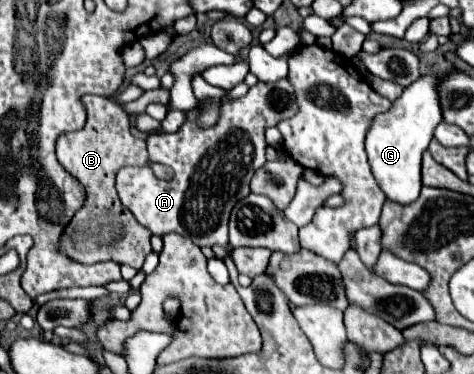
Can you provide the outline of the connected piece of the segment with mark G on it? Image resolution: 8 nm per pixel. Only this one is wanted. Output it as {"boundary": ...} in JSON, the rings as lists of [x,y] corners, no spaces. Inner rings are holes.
{"boundary":[[[431,72],[415,80],[411,86],[407,86],[399,96],[399,100],[395,100],[387,112],[375,116],[371,130],[367,132],[365,150],[369,156],[371,172],[379,188],[385,192],[385,198],[397,204],[411,204],[419,198],[419,192],[423,186],[421,156],[431,142],[435,126],[443,120],[439,98],[435,92],[435,84],[443,78],[443,74],[445,72]]]}

